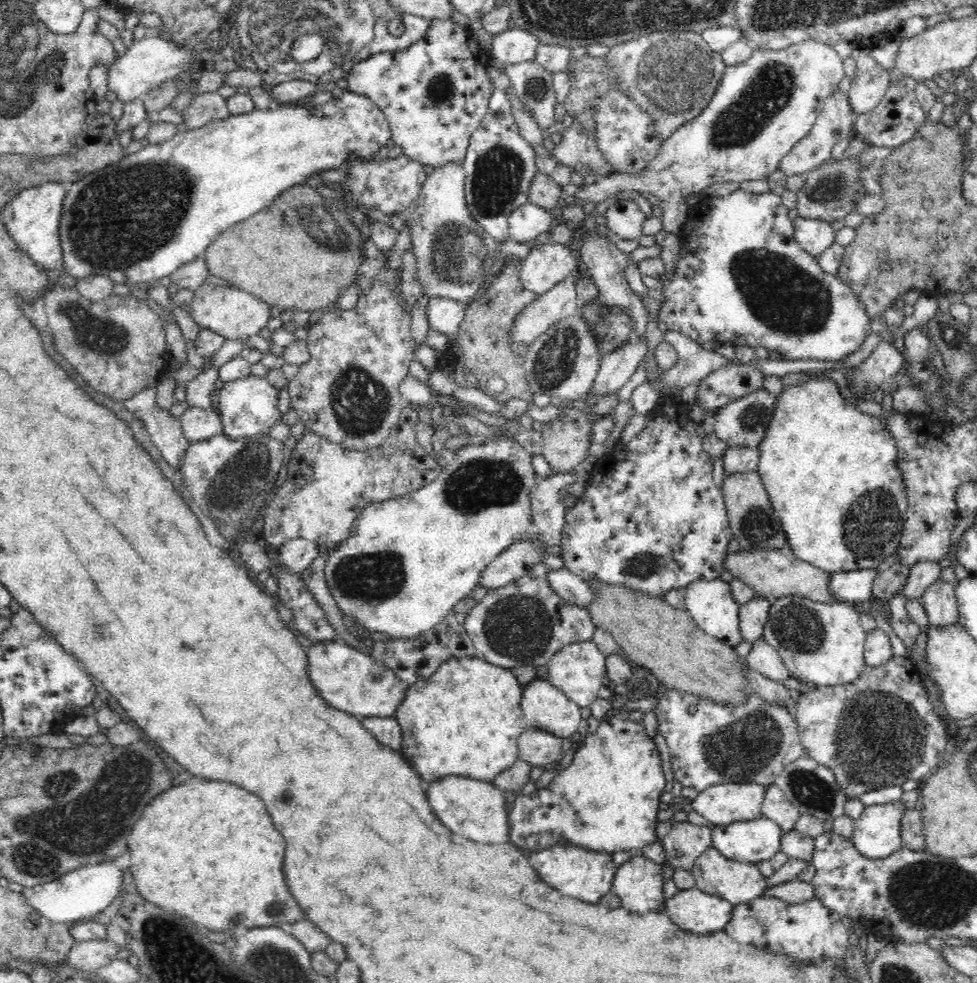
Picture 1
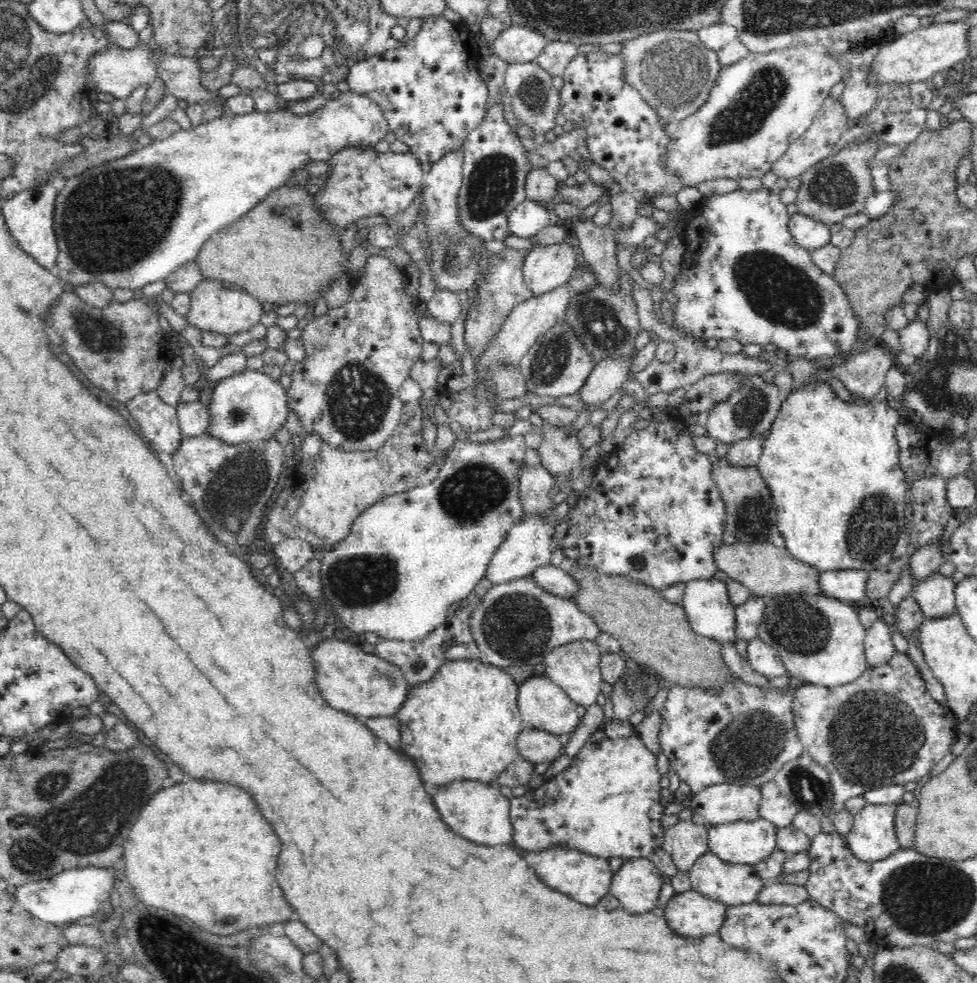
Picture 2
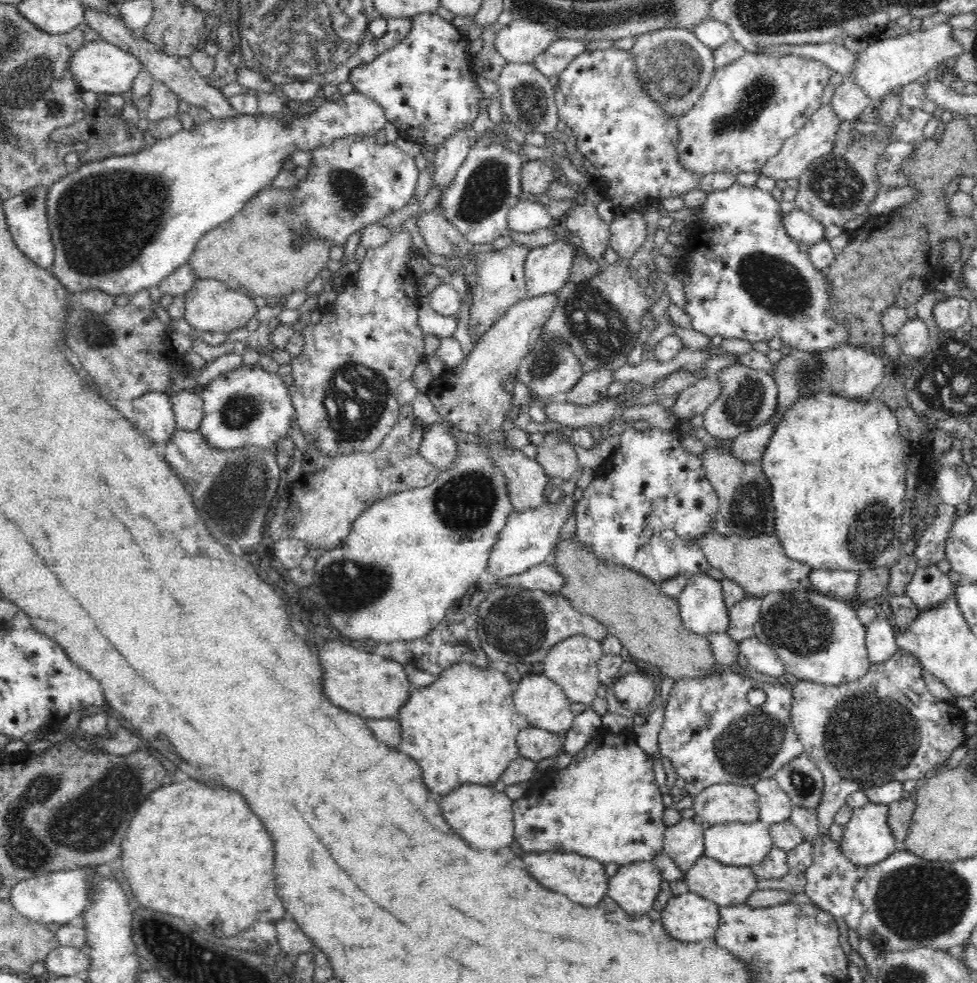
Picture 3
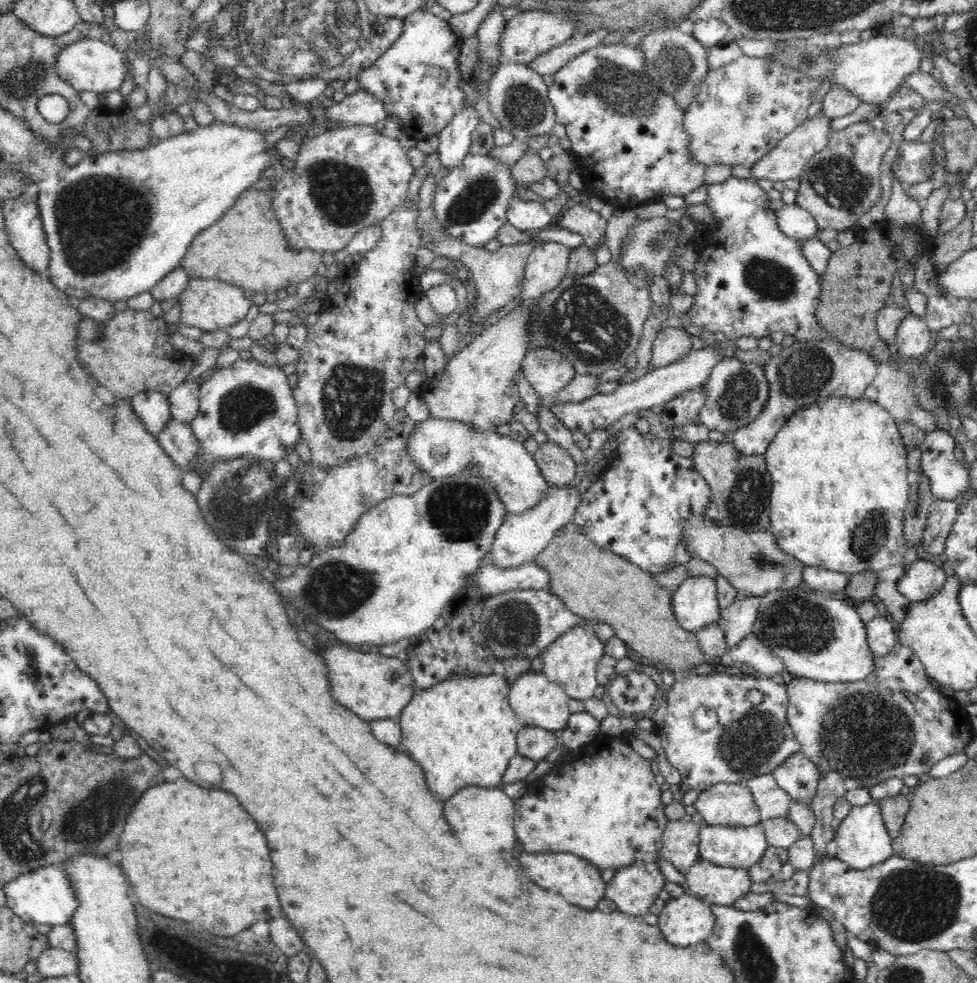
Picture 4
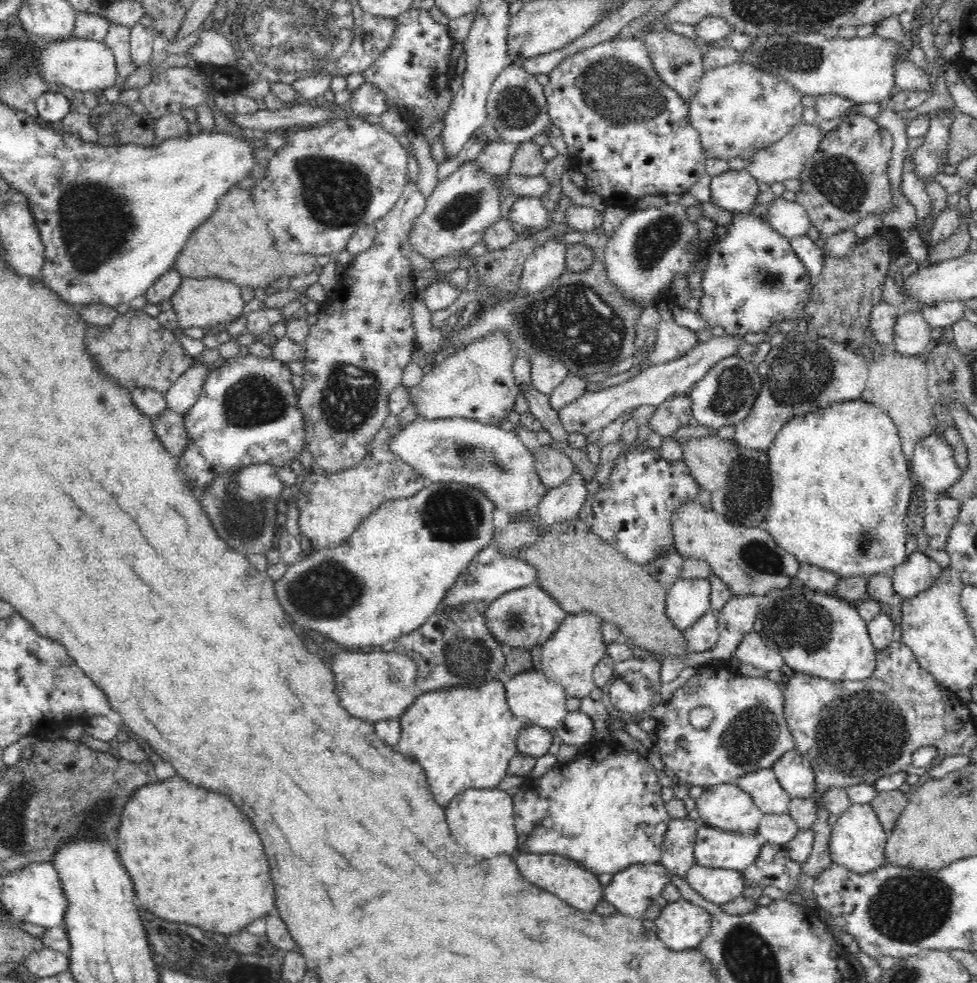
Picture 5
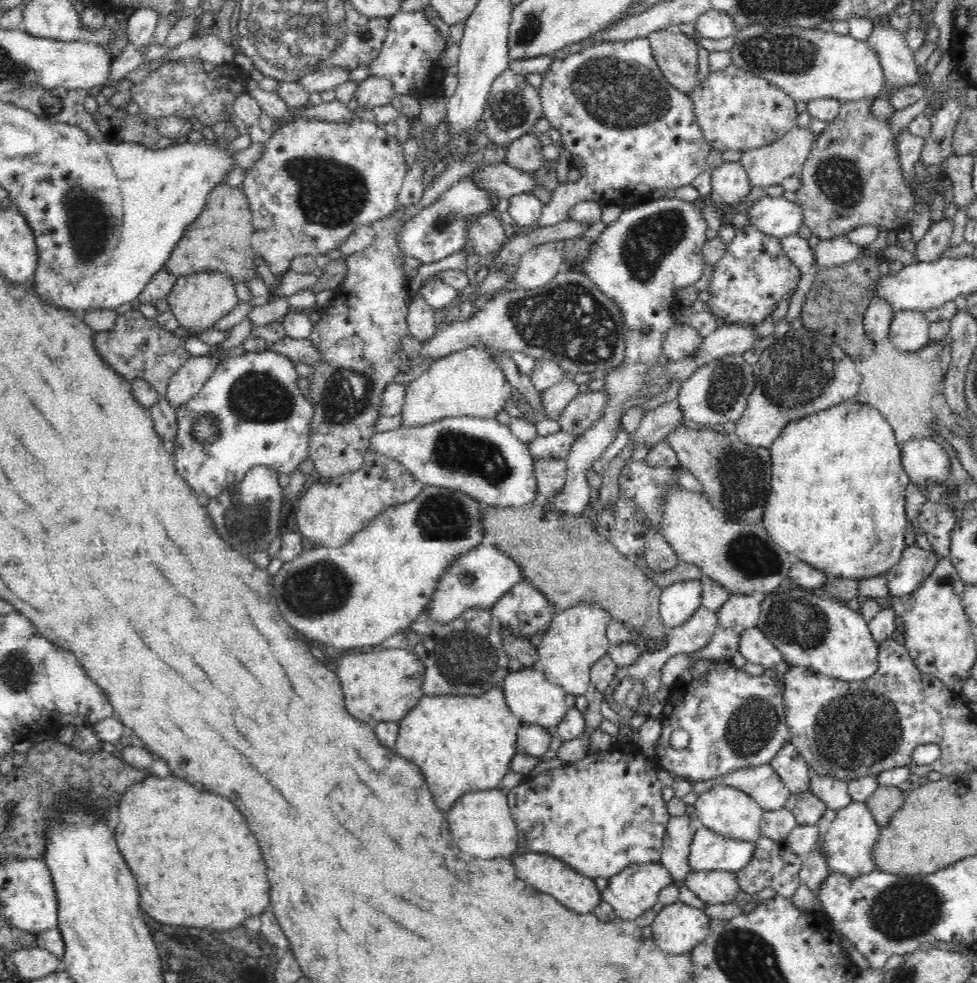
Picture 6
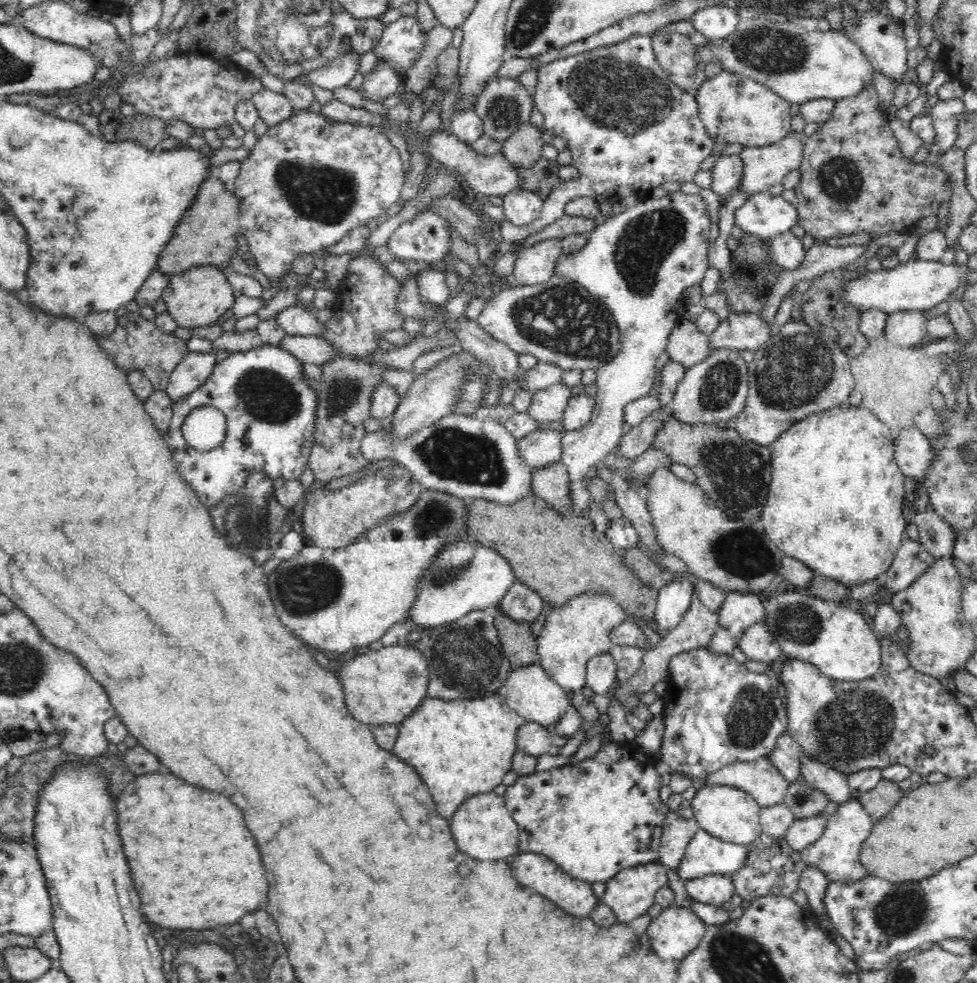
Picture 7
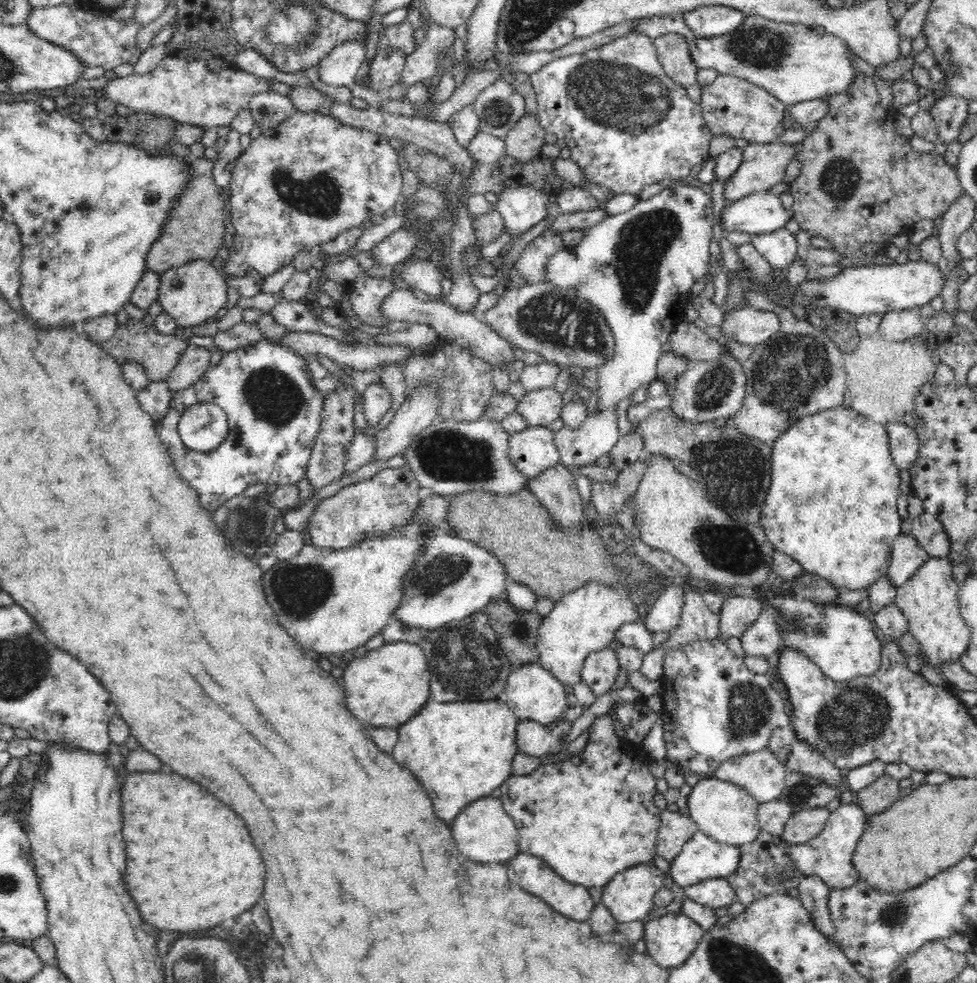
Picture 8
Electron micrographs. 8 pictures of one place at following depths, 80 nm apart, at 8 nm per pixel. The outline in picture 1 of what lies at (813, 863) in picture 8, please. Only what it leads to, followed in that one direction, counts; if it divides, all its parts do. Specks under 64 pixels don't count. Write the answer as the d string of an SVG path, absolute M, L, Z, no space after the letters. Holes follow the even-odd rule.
M904 801L867 807L854 822L852 842L866 858L884 858L902 848Z

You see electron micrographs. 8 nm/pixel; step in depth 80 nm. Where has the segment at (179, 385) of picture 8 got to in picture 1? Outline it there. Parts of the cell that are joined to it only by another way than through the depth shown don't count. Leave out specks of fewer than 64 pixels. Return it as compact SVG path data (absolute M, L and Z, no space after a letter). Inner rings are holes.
M188 407L179 419L186 438L194 442L208 440L224 432L224 423L220 420L220 414L212 411L211 408Z

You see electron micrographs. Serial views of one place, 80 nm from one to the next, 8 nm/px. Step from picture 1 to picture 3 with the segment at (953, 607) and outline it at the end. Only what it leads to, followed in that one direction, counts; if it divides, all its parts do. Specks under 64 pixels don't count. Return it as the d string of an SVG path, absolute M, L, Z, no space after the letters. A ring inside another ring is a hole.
M936 566L916 570L916 575L908 584L906 596L910 596L916 607L922 612L933 612L948 605L950 598L955 595L955 588L947 574L942 573Z

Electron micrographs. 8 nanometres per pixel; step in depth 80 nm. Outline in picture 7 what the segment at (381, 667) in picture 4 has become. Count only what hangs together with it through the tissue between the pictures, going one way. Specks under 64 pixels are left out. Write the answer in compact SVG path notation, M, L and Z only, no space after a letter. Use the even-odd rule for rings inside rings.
M384 646L344 662L340 682L350 714L360 722L400 724L427 697L429 671L419 650L410 646Z

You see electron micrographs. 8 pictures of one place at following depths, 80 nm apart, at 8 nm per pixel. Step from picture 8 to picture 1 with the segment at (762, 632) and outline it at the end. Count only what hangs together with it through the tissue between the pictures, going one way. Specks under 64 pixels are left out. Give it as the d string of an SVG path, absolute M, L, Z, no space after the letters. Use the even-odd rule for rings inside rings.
M760 637L746 656L747 664L754 673L762 674L774 682L784 682L792 677L787 670L783 658L778 651L766 642L764 637Z

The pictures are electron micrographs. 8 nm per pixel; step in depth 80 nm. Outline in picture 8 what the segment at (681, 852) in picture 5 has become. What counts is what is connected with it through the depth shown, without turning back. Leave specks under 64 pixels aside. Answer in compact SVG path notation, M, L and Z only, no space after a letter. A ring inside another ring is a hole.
M667 809L663 810L661 821L656 848L664 860L674 862L686 843L699 830L698 823L691 816Z

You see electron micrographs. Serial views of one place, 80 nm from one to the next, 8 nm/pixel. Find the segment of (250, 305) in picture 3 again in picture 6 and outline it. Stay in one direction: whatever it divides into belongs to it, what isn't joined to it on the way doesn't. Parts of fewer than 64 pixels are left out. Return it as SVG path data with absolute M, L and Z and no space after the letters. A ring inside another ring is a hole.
M202 272L178 275L176 286L166 300L174 316L178 319L179 327L183 327L185 330L208 330L221 318L230 314L240 304L234 283L233 279L220 273Z

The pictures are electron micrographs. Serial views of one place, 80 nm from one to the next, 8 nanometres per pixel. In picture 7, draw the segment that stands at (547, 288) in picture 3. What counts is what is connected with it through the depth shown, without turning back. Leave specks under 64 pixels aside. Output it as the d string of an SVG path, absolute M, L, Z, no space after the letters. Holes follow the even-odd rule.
M561 239L542 240L516 257L513 275L520 286L538 286L556 273L558 258L563 252Z

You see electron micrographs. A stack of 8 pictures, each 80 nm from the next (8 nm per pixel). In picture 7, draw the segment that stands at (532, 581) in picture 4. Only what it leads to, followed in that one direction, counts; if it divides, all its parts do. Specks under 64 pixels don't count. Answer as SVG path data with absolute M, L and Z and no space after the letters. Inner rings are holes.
M476 541L451 545L420 584L421 598L410 612L409 621L424 626L438 626L454 622L470 611L491 611L500 604L516 581L511 563L497 550Z

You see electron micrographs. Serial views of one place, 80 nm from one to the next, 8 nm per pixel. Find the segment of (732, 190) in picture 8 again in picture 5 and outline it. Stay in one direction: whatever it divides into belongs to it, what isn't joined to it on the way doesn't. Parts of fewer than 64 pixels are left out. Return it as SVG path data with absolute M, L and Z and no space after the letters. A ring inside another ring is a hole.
M803 121L794 126L787 136L774 142L772 146L756 152L756 156L746 162L745 168L758 183L768 185L774 184L774 182L784 183L785 180L791 178L799 178L808 159L819 150L823 138L824 134L816 123L806 124Z

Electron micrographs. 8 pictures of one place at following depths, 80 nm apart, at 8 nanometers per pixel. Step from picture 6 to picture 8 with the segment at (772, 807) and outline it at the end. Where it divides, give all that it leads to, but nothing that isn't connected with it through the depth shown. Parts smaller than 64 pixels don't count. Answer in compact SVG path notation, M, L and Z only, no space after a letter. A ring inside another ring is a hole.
M769 749L744 757L730 758L713 772L722 782L743 788L759 804L780 798L786 788L786 766L780 764Z

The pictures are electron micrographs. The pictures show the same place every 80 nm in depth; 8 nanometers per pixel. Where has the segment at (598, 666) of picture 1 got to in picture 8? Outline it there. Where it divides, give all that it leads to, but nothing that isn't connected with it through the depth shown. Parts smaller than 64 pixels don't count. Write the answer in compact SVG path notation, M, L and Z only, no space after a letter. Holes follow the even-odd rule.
M590 582L583 588L566 594L539 624L538 664L564 686L576 686L583 681L582 672L588 655L608 647L615 639L615 632L623 624L640 620L636 610L626 591L614 591L597 582Z

